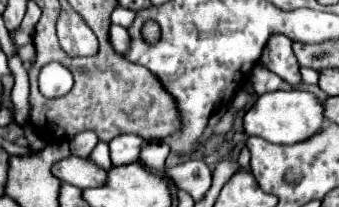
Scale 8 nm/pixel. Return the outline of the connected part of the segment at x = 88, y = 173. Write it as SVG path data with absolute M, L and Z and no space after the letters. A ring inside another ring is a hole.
M70 155L68 159L62 159L52 167L52 173L66 183L72 183L74 187L88 189L88 187L100 187L106 181L106 171L100 169L94 161L82 159L76 155Z

